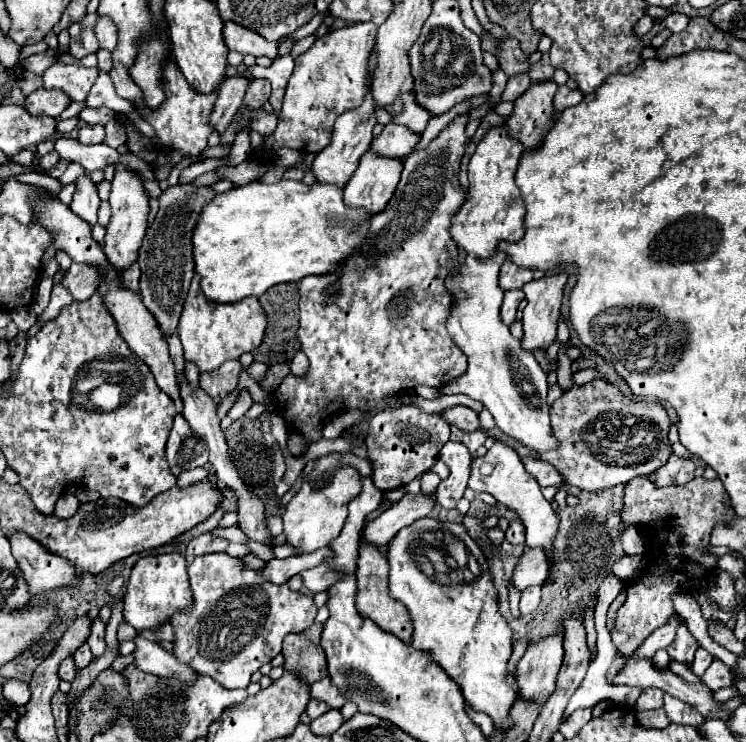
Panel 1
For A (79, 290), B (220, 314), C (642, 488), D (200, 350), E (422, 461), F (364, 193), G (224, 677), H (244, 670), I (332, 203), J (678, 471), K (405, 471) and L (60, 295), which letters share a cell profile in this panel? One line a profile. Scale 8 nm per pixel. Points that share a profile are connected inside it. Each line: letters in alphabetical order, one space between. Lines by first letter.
A
B D
C
E K
F
G H
I
J
L

